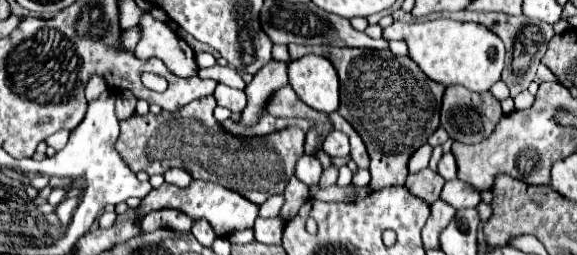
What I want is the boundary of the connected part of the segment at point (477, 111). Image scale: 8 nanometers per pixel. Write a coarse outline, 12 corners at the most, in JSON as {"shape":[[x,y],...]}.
{"shape":[[446,87],[440,125],[480,143],[502,117],[490,91]]}

